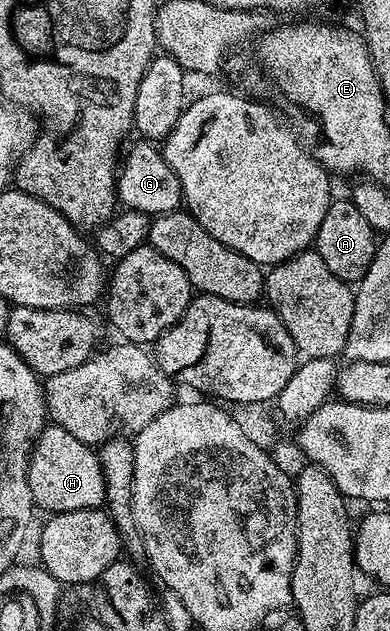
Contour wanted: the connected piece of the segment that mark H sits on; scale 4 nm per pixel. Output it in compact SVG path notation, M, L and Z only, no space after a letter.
M45 424L42 436L35 442L28 459L28 481L33 502L39 508L41 505L48 515L94 509L105 504L103 467L100 465L97 450L74 439L74 435L70 435L61 425Z

